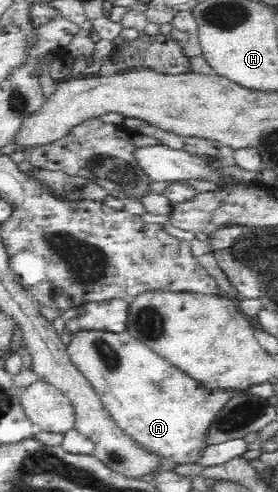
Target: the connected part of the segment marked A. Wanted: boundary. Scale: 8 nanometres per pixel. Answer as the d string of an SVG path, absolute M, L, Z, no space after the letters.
M77 329L72 332L66 351L72 366L93 387L107 417L136 446L142 448L146 454L161 458L163 462L179 465L193 464L193 466L201 464L205 448L211 444L209 428L226 400L237 393L222 390L209 391L201 383L197 384L193 379L187 380L183 372L173 368L142 340L133 337L128 331L117 334L103 329Z

